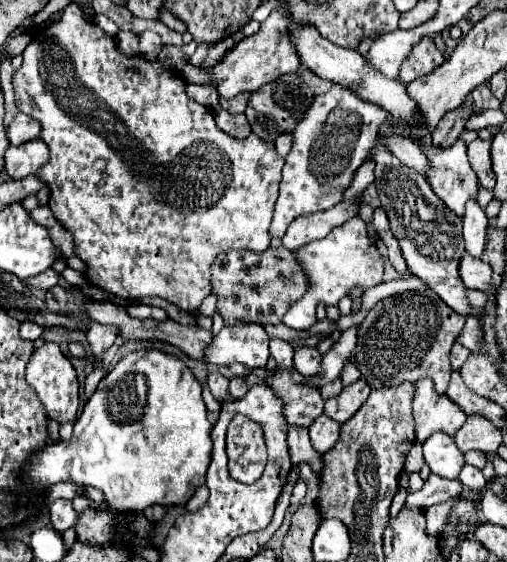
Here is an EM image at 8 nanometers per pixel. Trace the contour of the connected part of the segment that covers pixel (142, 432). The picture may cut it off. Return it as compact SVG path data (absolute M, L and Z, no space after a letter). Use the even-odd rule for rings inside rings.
M157 349L153 351L147 351L143 357L137 359L139 353L135 353L133 357L133 363L131 363L131 355L123 357L115 369L111 373L107 373L103 377L103 381L99 383L97 391L89 397L89 401L85 403L83 407L83 413L81 417L75 421L75 429L73 429L73 437L71 441L67 443L59 443L59 445L47 445L43 447L41 451L33 453L31 459L29 459L29 465L27 469L23 471L23 479L35 487L35 489L47 489L49 485L55 485L59 481L75 481L75 483L81 483L81 485L91 485L99 491L103 491L107 503L111 509L115 509L120 513L125 511L145 511L147 507L151 505L163 505L163 507L183 507L187 505L187 501L191 499L191 495L197 491L197 487L205 485L205 473L207 473L207 467L209 467L209 461L211 461L211 423L207 421L207 413L205 413L205 403L201 399L201 385L199 381L193 377L193 373L175 357L171 355L165 355Z

